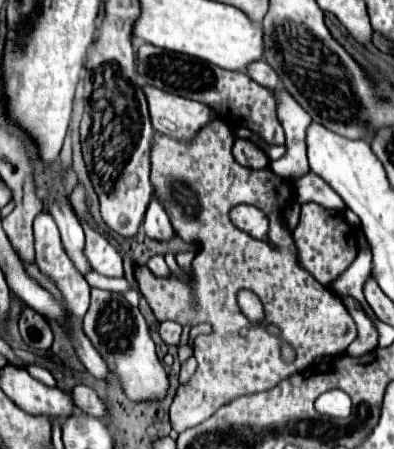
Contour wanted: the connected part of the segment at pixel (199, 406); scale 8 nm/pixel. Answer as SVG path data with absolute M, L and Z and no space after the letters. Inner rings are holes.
M215 119L209 123L209 127L203 127L203 131L197 135L195 143L179 143L171 137L155 133L155 145L151 149L151 183L155 185L155 193L163 199L163 205L167 207L167 213L171 215L173 229L179 237L185 241L193 241L199 245L199 251L191 263L191 271L183 271L189 275L189 283L181 279L179 275L171 273L169 277L157 277L149 271L147 265L135 267L135 279L139 283L139 291L147 299L149 307L153 309L155 317L159 321L173 319L181 323L183 327L195 327L199 323L211 323L213 333L211 335L197 335L193 355L199 363L195 375L191 377L191 383L181 385L177 389L177 395L171 403L171 427L177 433L183 433L185 429L191 429L199 423L203 423L207 417L211 417L221 403L229 403L231 399L247 393L259 393L275 387L281 379L299 373L307 369L315 359L319 357L335 357L347 351L347 347L357 337L357 325L347 315L347 307L343 305L341 297L331 291L329 287L321 285L309 271L305 271L299 263L299 251L295 247L293 235L289 227L283 221L285 211L295 203L295 183L291 179L279 177L273 173L271 167L265 169L249 169L239 165L231 155L231 131L221 121ZM235 205L255 205L263 207L263 211L269 217L269 241L277 245L277 249L271 249L269 243L253 239L245 231L237 229L231 219L229 211ZM239 289L251 289L265 305L265 321L263 325L249 325L247 317L237 309L235 295ZM269 325L279 327L279 335L271 335L267 331ZM281 343L289 343L297 357L291 363L285 363L281 357Z

